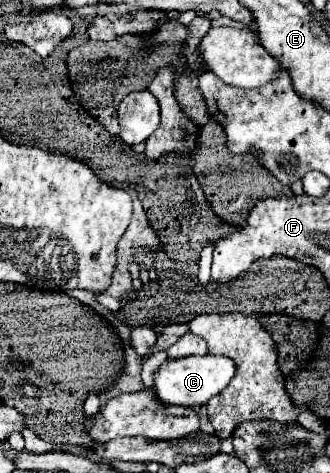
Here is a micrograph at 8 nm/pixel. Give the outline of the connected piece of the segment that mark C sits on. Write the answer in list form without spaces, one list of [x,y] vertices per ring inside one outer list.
[[[205,354],[179,360],[165,360],[165,364],[155,372],[155,392],[163,404],[199,406],[207,404],[207,400],[223,392],[223,388],[227,388],[233,376],[235,376],[235,362],[227,356]]]

